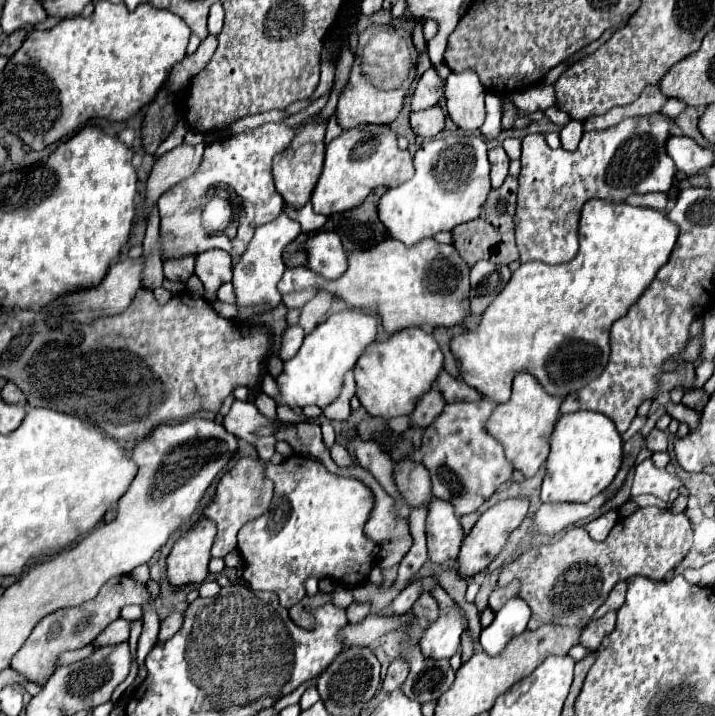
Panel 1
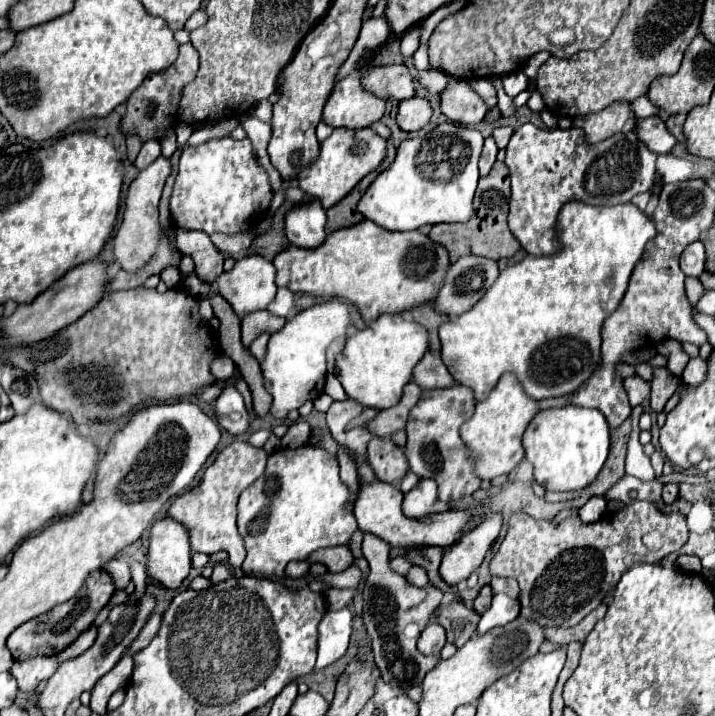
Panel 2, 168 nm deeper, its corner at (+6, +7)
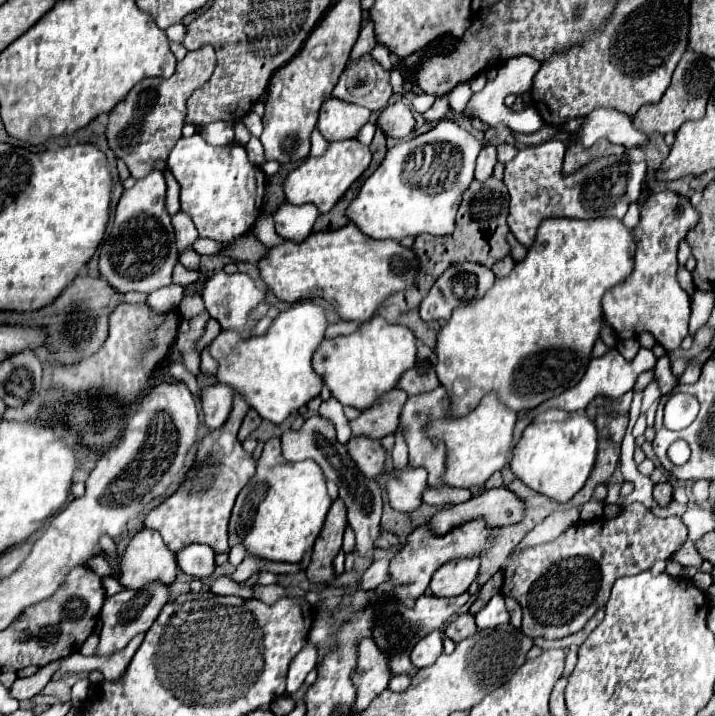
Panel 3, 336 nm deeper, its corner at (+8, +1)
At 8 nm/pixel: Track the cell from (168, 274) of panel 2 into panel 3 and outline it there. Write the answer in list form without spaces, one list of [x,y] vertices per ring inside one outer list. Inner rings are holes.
[[[152,171],[144,179],[138,179],[132,189],[126,189],[124,195],[120,197],[120,201],[118,201],[112,233],[100,249],[98,269],[100,269],[100,275],[110,285],[114,285],[120,293],[128,293],[128,291],[152,293],[152,291],[172,283],[172,269],[176,265],[178,253],[176,253],[176,243],[174,243],[174,229],[170,225],[168,213],[164,211],[164,199],[166,199],[164,175],[162,175],[162,171]]]

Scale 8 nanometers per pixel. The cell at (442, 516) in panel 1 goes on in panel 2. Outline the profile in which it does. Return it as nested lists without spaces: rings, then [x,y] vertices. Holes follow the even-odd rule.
[[[420,479],[418,487],[414,487],[414,491],[410,491],[410,495],[404,495],[402,511],[414,519],[432,515],[432,505],[436,503],[436,499],[438,499],[438,495],[436,495],[434,479]]]

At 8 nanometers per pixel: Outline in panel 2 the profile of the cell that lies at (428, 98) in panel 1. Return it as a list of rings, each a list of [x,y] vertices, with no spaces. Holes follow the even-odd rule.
[[[366,65],[362,67],[362,85],[366,91],[378,95],[380,99],[410,99],[416,93],[416,81],[410,77],[406,65]]]

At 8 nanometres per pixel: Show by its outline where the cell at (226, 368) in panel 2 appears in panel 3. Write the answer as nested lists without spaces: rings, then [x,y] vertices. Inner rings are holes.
[[[204,349],[202,351],[202,361],[200,361],[200,371],[204,375],[216,375],[216,369],[218,369],[218,363],[210,357],[210,353]]]

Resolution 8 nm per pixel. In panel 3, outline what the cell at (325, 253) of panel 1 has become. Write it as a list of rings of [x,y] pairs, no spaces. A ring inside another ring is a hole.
[[[282,203],[278,211],[274,213],[276,233],[286,241],[304,241],[308,235],[312,235],[312,227],[318,219],[318,207],[312,203],[306,205],[290,205]]]

